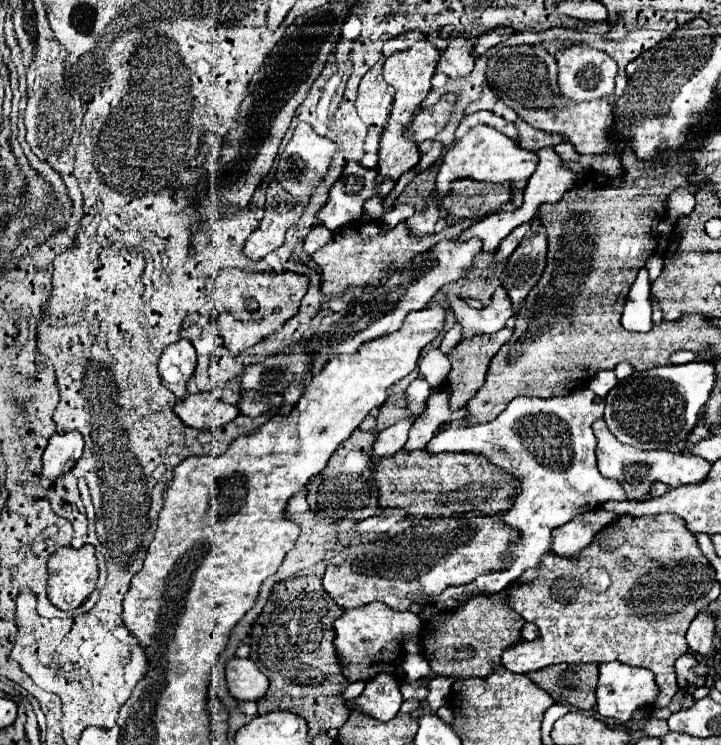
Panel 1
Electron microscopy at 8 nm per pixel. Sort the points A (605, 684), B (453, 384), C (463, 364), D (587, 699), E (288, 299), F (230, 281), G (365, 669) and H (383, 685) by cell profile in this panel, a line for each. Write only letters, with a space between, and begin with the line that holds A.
A
B C
D
E F
G
H

